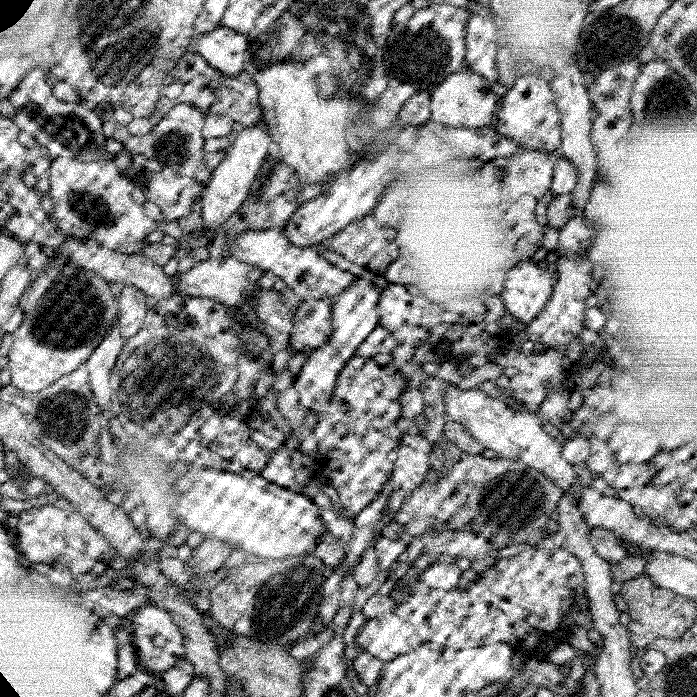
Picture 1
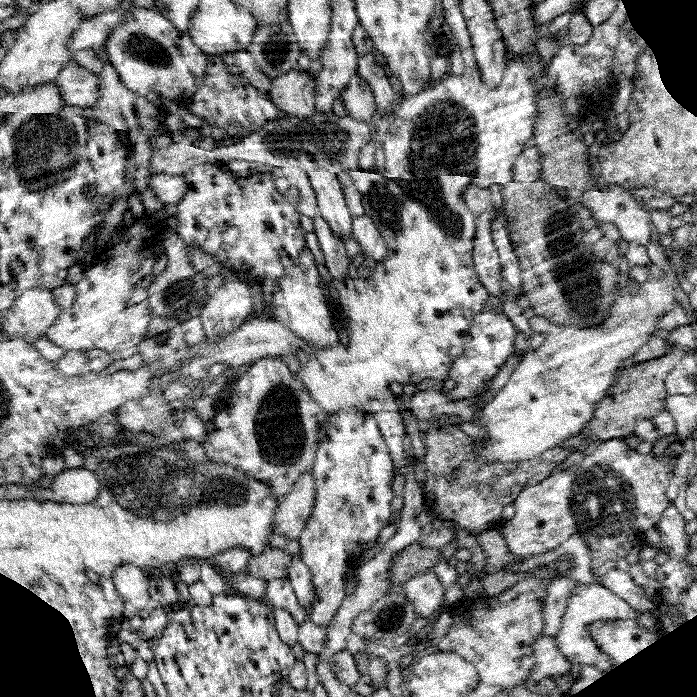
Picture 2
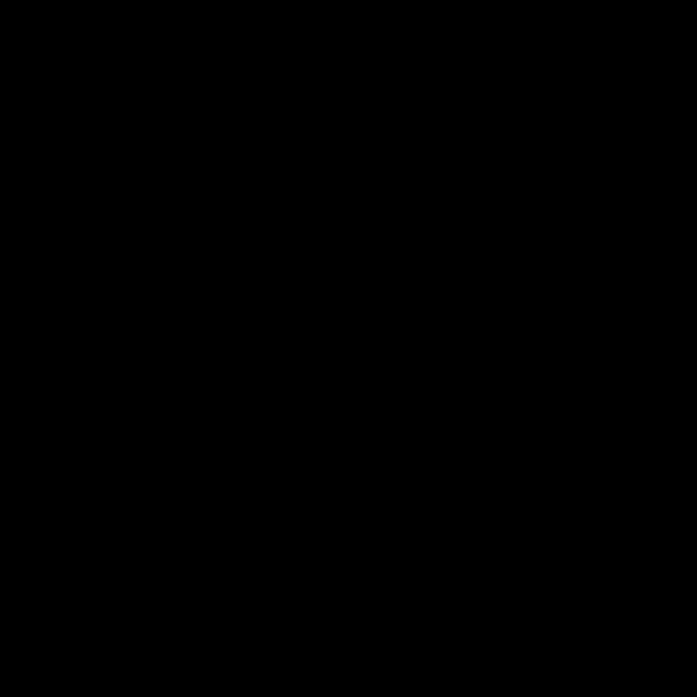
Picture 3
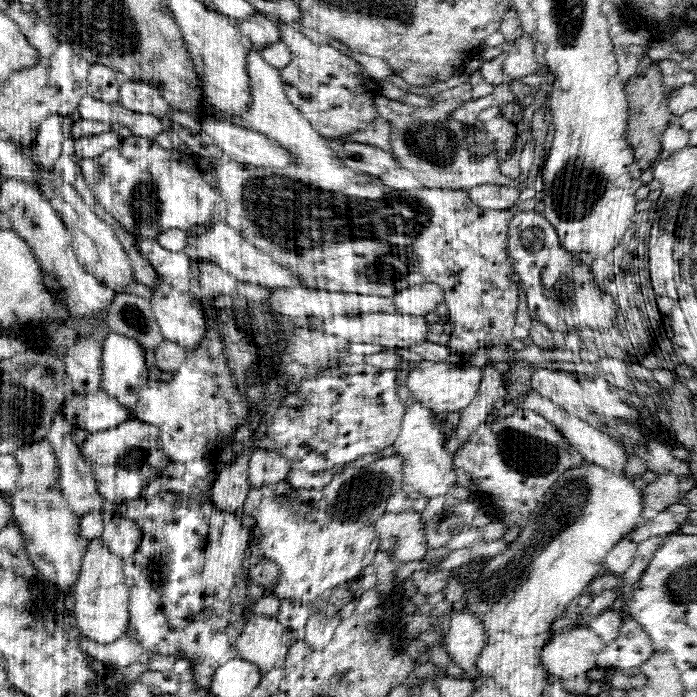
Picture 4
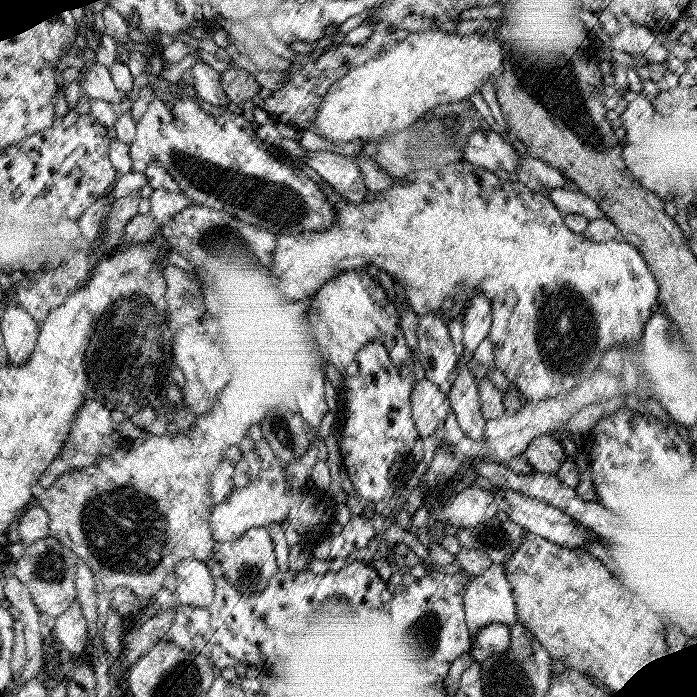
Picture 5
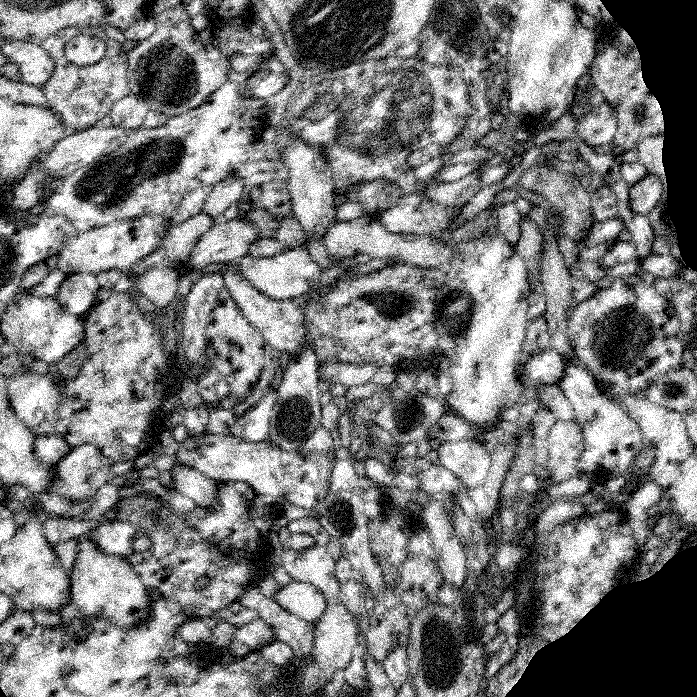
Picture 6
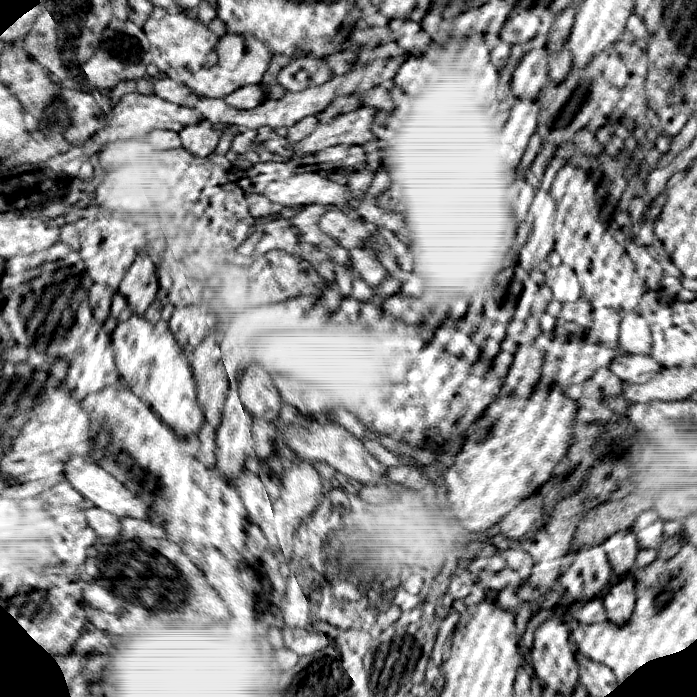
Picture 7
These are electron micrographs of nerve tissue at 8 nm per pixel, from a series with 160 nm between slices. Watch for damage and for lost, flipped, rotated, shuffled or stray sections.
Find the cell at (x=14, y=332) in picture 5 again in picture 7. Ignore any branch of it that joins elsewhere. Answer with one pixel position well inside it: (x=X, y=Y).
(x=636, y=340)

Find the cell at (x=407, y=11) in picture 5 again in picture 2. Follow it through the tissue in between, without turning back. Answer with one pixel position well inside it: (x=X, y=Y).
(x=638, y=394)

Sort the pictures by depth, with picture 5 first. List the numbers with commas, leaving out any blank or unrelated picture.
5, 2, 4, 6, 7, 1

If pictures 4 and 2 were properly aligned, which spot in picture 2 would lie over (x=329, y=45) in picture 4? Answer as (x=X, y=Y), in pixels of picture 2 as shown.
(x=620, y=72)

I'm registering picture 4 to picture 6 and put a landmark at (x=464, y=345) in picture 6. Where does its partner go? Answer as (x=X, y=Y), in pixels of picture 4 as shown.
(x=560, y=523)

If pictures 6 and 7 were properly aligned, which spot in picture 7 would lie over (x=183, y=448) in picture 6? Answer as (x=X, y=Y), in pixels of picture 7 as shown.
(x=260, y=177)

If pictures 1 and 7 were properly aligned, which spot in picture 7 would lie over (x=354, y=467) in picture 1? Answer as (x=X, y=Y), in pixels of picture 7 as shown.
(x=444, y=394)

